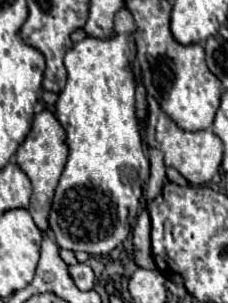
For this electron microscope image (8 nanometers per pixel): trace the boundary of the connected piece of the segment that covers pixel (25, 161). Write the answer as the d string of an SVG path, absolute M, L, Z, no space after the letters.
M43 109L39 115L35 115L35 125L31 125L31 131L27 133L25 141L17 149L17 165L27 173L27 177L33 183L29 213L31 213L35 225L49 235L51 235L51 229L49 229L47 219L49 219L49 211L51 211L51 201L53 201L57 181L63 173L63 165L67 161L67 155L69 155L69 147L65 141L65 129L61 127L61 123L57 121L57 117L51 111Z

